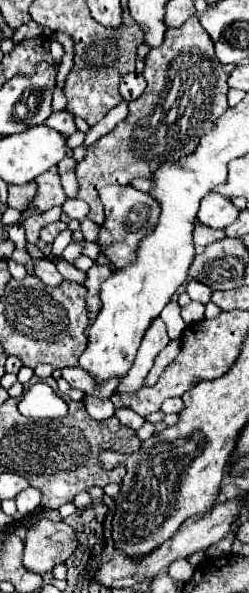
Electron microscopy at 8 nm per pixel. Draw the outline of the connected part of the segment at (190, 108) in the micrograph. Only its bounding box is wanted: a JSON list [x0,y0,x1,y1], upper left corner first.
[77,16,231,224]

